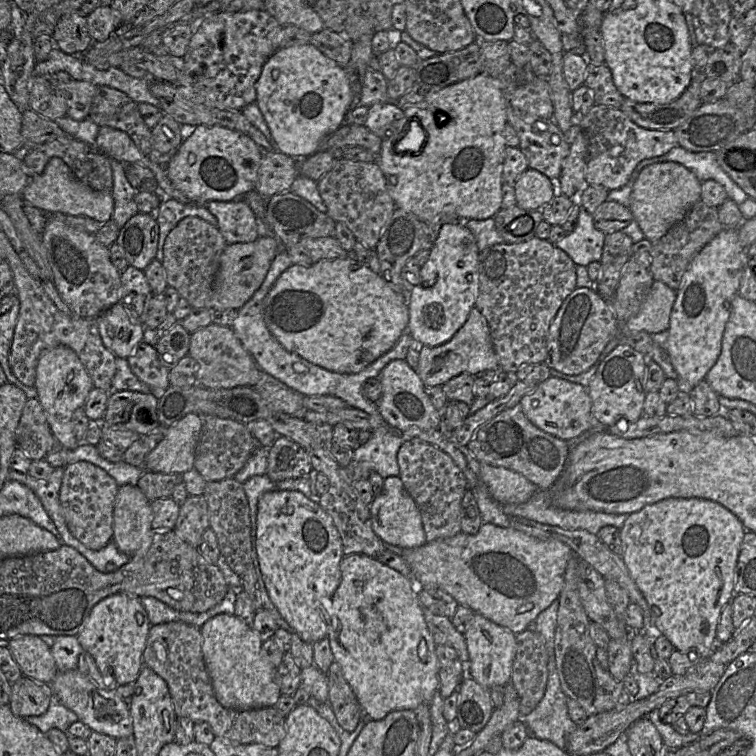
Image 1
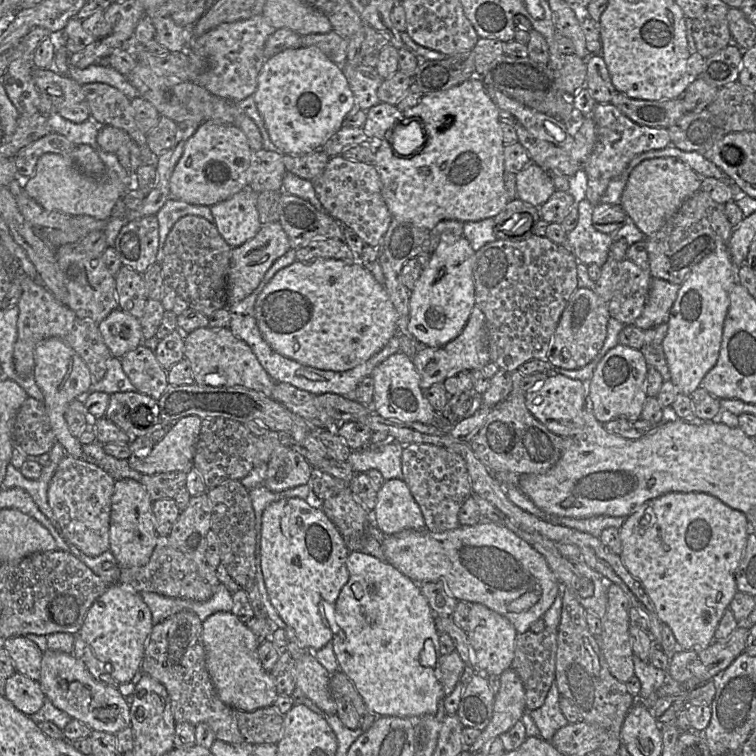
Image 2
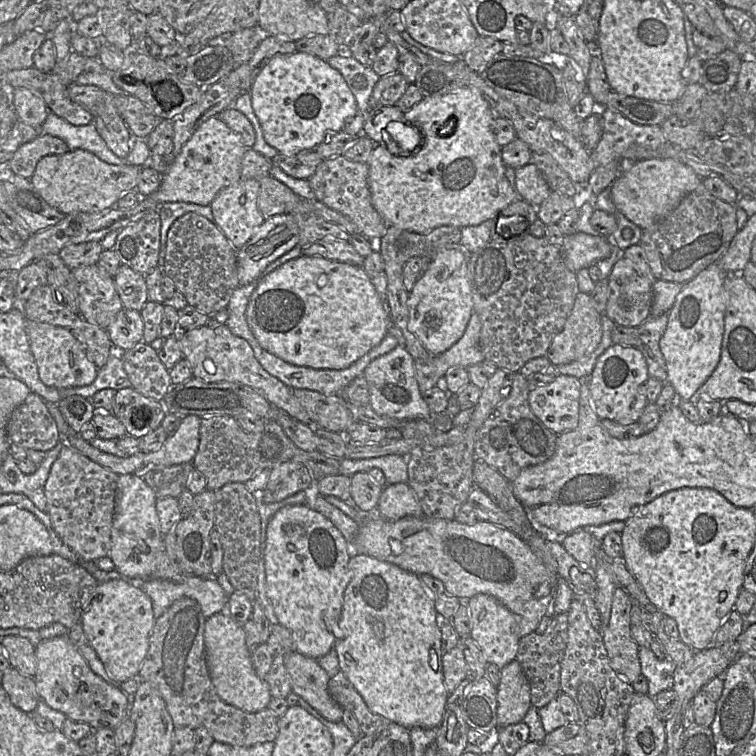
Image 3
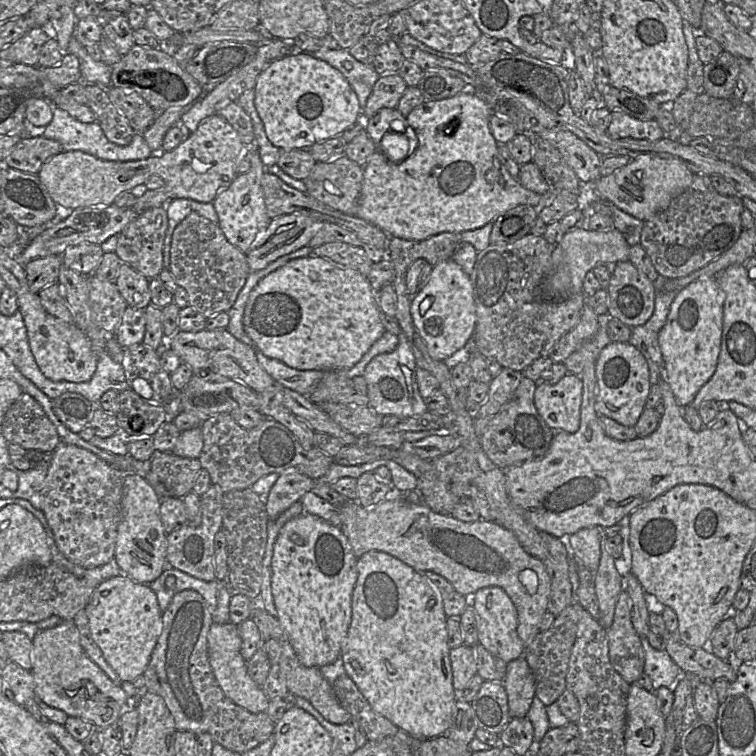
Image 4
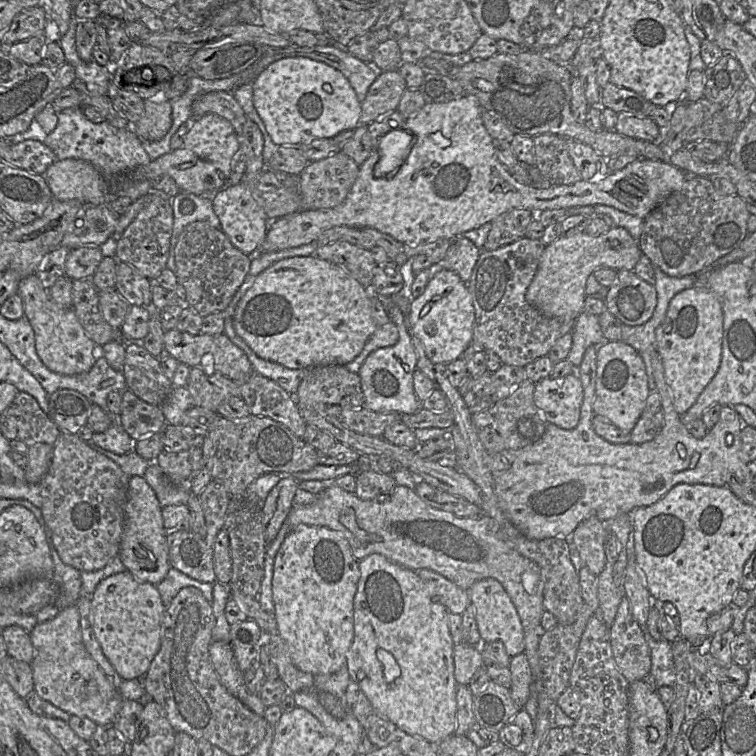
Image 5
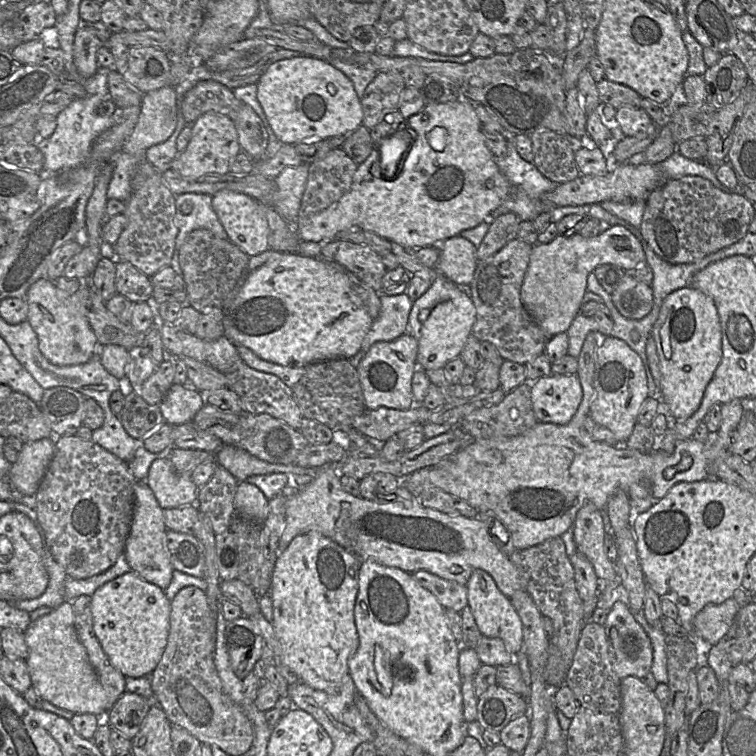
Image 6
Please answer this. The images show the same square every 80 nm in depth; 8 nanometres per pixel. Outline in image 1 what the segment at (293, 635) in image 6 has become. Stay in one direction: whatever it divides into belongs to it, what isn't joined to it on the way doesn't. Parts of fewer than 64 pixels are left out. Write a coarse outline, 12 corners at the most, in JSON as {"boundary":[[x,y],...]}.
{"boundary":[[264,493],[256,549],[271,604],[305,642],[341,582],[332,518]]}

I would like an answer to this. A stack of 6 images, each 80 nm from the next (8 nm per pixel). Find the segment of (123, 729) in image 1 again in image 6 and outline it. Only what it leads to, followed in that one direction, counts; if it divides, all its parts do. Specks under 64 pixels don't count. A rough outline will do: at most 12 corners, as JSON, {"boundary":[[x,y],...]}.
{"boundary":[[64,601],[24,631],[42,699],[105,717],[109,701]]}

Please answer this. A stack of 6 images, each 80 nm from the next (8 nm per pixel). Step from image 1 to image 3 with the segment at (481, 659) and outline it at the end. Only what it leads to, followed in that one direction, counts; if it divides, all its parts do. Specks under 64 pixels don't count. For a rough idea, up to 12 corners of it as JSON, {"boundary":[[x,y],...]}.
{"boundary":[[496,598],[467,600],[470,637],[488,664],[516,660],[518,617]]}

